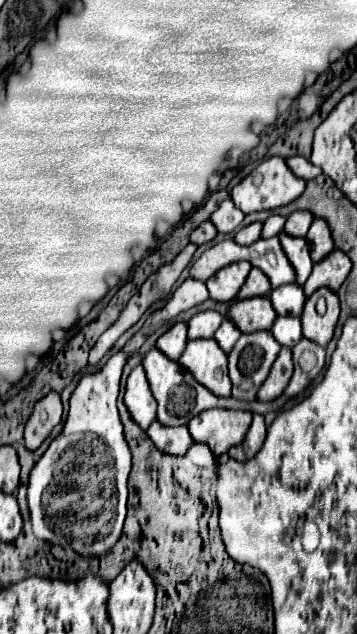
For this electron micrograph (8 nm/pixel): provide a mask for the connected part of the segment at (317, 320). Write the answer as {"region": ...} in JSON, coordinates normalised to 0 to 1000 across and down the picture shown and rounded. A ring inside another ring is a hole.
{"region":[[[894,454],[860,473],[860,479],[849,486],[849,498],[843,498],[849,530],[866,533],[866,536],[877,536],[894,546],[916,546],[933,536],[938,514],[944,514],[944,505],[950,505],[950,492],[955,492],[955,483],[950,483],[944,461],[933,461],[927,454]],[[899,467],[916,470],[916,492],[905,498],[882,486],[888,483],[888,473]]]}

